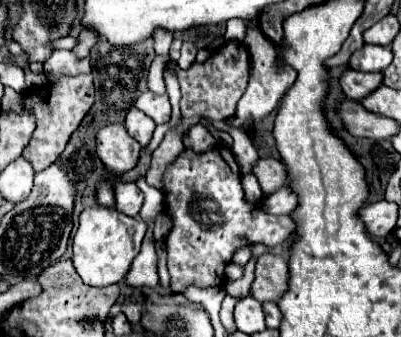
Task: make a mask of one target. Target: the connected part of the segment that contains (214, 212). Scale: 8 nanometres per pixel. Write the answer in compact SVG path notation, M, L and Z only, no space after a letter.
M212 148L204 154L184 150L164 176L164 206L172 216L172 230L166 238L170 292L184 294L188 286L224 286L224 268L242 246L282 244L296 228L290 216L266 214L244 198L240 166L228 148Z

